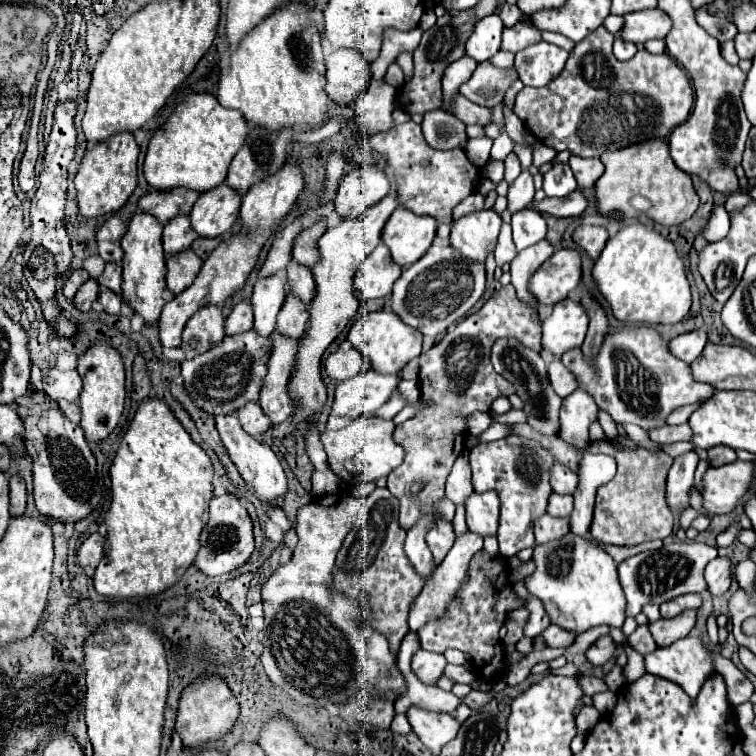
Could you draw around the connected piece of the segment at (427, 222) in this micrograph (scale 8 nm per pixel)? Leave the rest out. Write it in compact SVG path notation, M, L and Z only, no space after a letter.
M396 207L382 231L382 241L390 249L392 259L400 267L416 263L430 247L436 235L432 217L418 217L404 207Z

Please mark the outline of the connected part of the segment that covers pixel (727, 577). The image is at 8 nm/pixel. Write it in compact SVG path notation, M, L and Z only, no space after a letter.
M716 557L714 561L710 561L706 565L704 579L706 579L710 595L724 595L730 589L730 583L732 583L732 565L730 565L730 561L722 559L722 557Z

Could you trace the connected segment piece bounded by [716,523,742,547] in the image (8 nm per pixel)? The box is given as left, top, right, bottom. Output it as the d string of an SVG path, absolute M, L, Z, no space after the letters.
M730 525L728 529L724 529L718 537L716 537L716 547L728 547L736 537L738 537L738 533L742 531L742 527L740 525Z

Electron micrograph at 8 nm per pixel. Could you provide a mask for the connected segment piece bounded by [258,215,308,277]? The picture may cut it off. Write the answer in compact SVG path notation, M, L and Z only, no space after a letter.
M300 217L296 219L292 225L286 225L280 233L276 233L274 241L272 241L272 247L266 255L266 261L264 265L260 267L258 271L258 277L268 277L268 275L276 275L280 271L286 269L288 261L292 259L292 243L294 243L294 237L302 231L304 223L306 223L306 217Z

